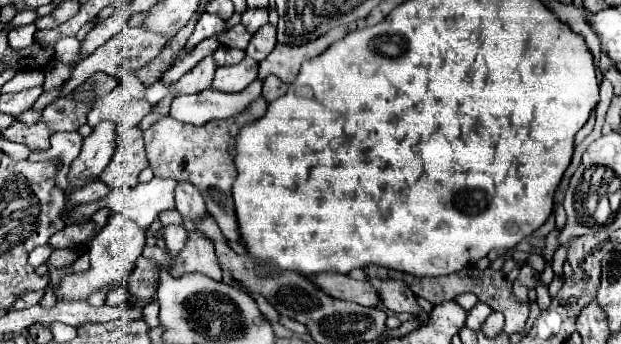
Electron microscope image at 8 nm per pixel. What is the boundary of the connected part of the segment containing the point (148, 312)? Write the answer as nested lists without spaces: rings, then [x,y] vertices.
[[[151,301],[143,307],[143,321],[149,325],[149,327],[157,327],[159,325],[159,303],[157,301]]]

